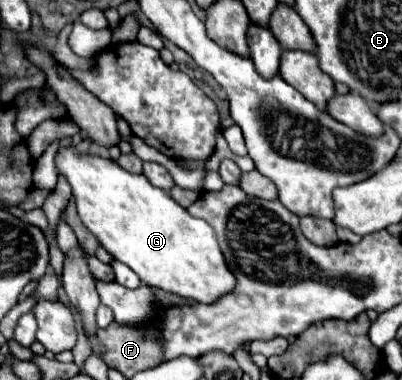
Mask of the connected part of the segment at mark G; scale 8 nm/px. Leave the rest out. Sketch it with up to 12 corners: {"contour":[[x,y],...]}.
{"contour":[[57,150],[81,222],[141,282],[231,292],[213,228],[111,158]]}

